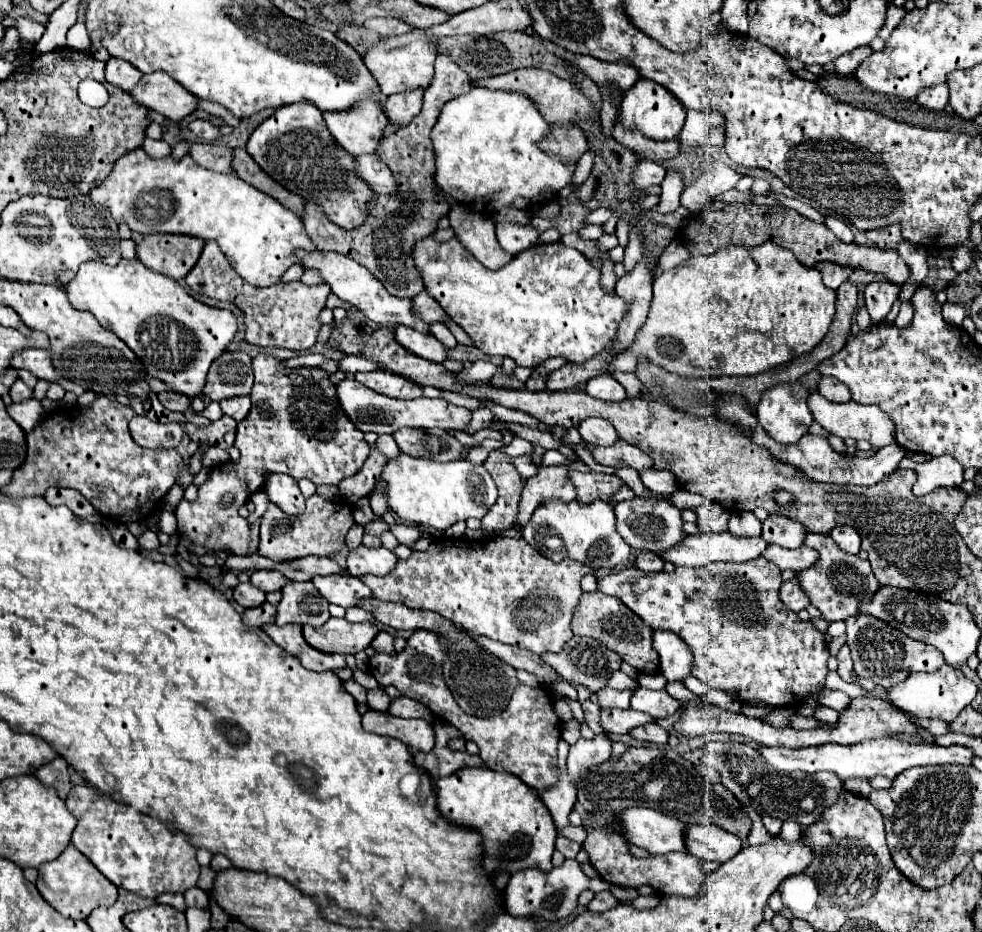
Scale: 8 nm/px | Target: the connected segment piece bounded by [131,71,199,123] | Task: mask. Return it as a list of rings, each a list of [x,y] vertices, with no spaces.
[[[163,71],[143,75],[139,85],[131,91],[131,97],[147,109],[165,115],[173,123],[183,121],[199,105],[199,99],[195,99],[193,93],[189,93]]]

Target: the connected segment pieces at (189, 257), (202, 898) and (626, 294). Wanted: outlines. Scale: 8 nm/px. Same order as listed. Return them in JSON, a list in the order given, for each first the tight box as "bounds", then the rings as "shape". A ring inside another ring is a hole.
[{"bounds":[137,235,205,279],"shape":[[[147,235],[137,245],[137,257],[149,269],[181,279],[201,257],[205,241],[187,235]]]},{"bounds":[185,887,209,909],"shape":[[[191,887],[185,891],[185,903],[187,907],[199,907],[199,909],[209,909],[209,899],[207,893],[199,887]]]},{"bounds":[615,259,653,353],"shape":[[[641,259],[641,263],[629,275],[621,277],[615,287],[615,293],[621,295],[629,305],[629,313],[625,315],[625,321],[621,321],[621,329],[617,329],[617,341],[621,341],[621,353],[625,353],[629,345],[633,345],[649,313],[653,277],[647,263],[649,263],[647,259]]]}]

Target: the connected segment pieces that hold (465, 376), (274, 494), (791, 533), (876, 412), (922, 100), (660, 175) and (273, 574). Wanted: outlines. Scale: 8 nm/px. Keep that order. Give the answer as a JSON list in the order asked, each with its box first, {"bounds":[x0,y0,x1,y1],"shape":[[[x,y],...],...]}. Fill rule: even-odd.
[{"bounds":[457,361,495,383],"shape":[[[475,361],[471,369],[463,369],[461,373],[457,373],[457,379],[465,381],[465,383],[473,383],[473,381],[489,381],[495,373],[495,365],[491,361]]]},{"bounds":[265,473,305,515],"shape":[[[273,473],[265,483],[265,491],[273,505],[281,505],[283,513],[301,515],[305,511],[305,497],[293,477]]]},{"bounds":[761,515,807,549],"shape":[[[769,515],[763,521],[763,529],[761,529],[761,537],[765,537],[765,541],[787,547],[787,549],[801,547],[805,533],[807,529],[801,523],[783,515]]]},{"bounds":[807,393,895,449],"shape":[[[811,393],[807,397],[807,405],[809,405],[815,421],[835,437],[841,437],[841,439],[849,439],[849,437],[851,439],[867,439],[873,445],[873,449],[881,449],[881,447],[891,445],[895,441],[893,421],[877,405],[861,405],[853,399],[847,401],[847,403],[833,403],[833,401],[827,401],[825,397],[817,395],[817,393]]]},{"bounds":[917,85,949,111],"shape":[[[933,85],[917,95],[917,103],[933,111],[943,111],[947,101],[949,101],[949,89],[945,85]]]},{"bounds":[633,161,665,189],"shape":[[[641,161],[633,173],[633,183],[639,189],[647,189],[651,185],[661,185],[661,181],[665,179],[665,167],[657,165],[655,161]]]},{"bounds":[251,571,289,593],"shape":[[[253,571],[251,583],[255,587],[263,589],[265,593],[271,593],[271,591],[281,591],[289,583],[289,579],[285,575],[281,575],[279,571]]]}]

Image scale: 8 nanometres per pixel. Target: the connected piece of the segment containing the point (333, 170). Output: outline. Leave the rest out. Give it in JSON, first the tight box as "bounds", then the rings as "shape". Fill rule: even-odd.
{"bounds":[247,103,375,229],"shape":[[[297,103],[277,109],[249,137],[247,153],[281,187],[313,201],[341,229],[353,229],[365,221],[375,191],[355,173],[355,157],[345,153],[329,133],[321,111]]]}

